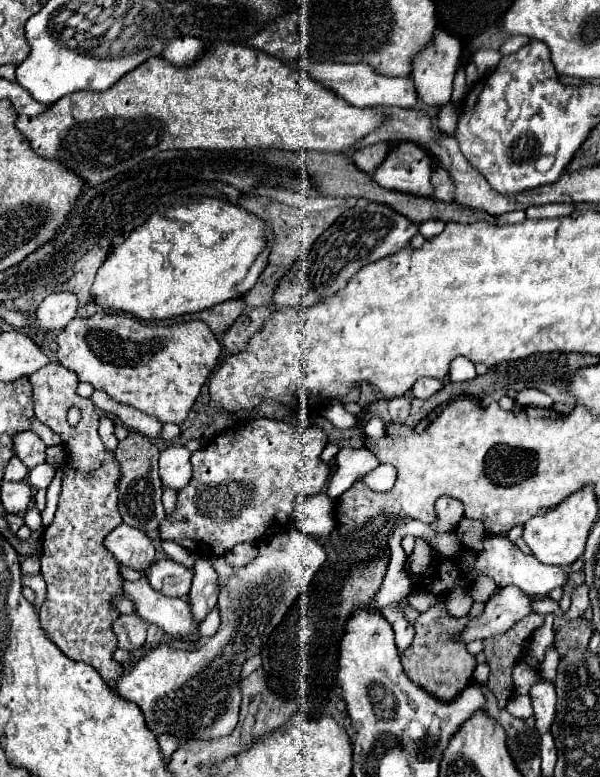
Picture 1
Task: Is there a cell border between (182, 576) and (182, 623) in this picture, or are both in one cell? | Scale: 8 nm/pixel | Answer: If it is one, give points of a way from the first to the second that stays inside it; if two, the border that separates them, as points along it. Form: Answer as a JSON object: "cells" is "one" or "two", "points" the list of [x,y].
{"cells":"two","points":[[147,571],[148,581],[156,591],[160,591],[160,593],[168,597],[187,599]]}

